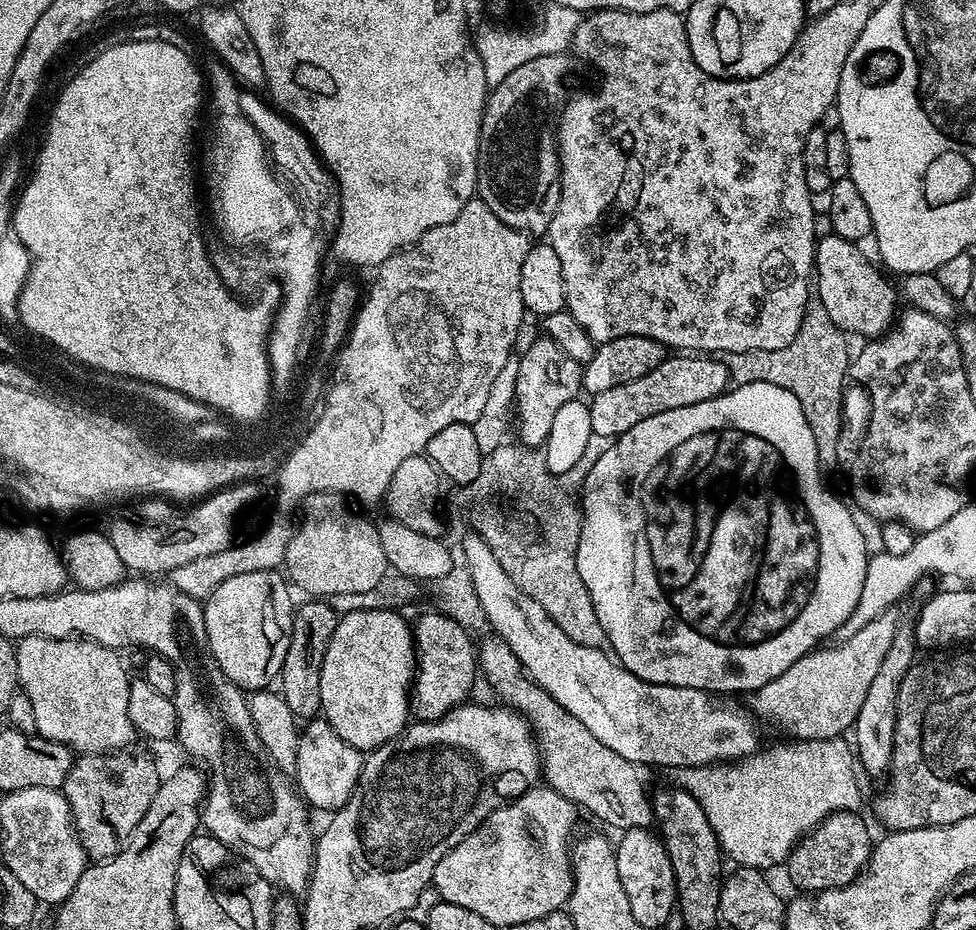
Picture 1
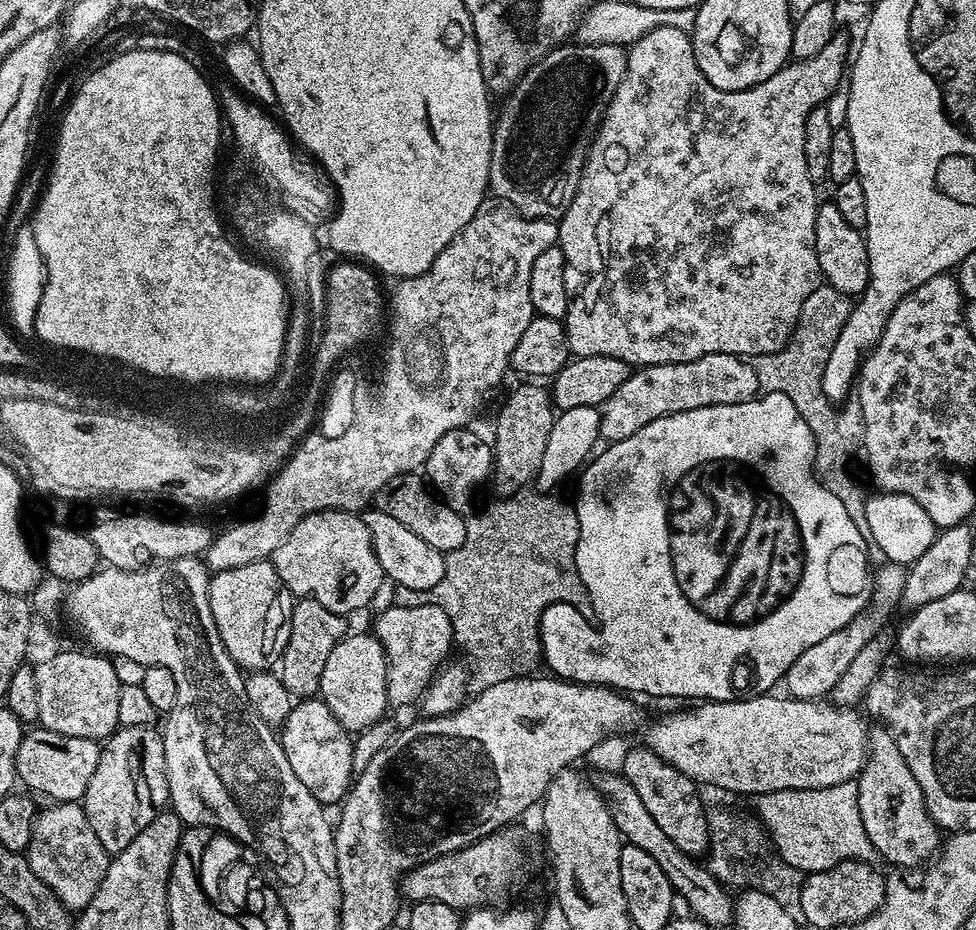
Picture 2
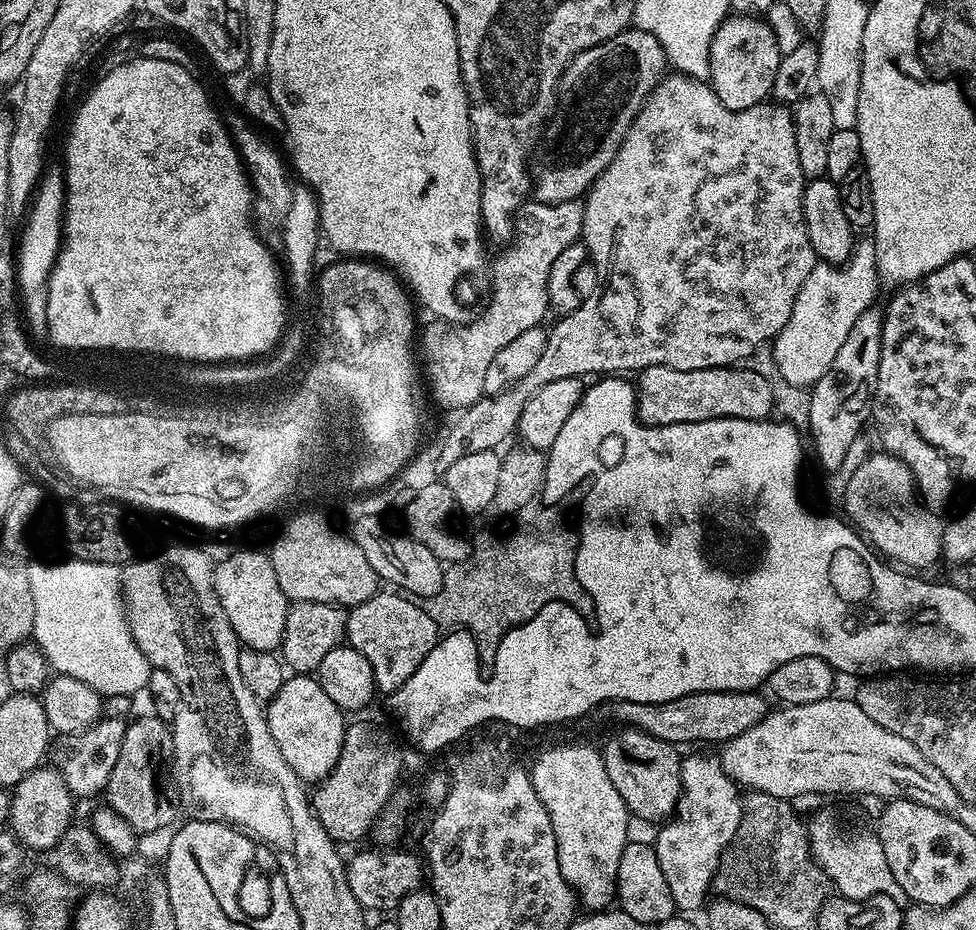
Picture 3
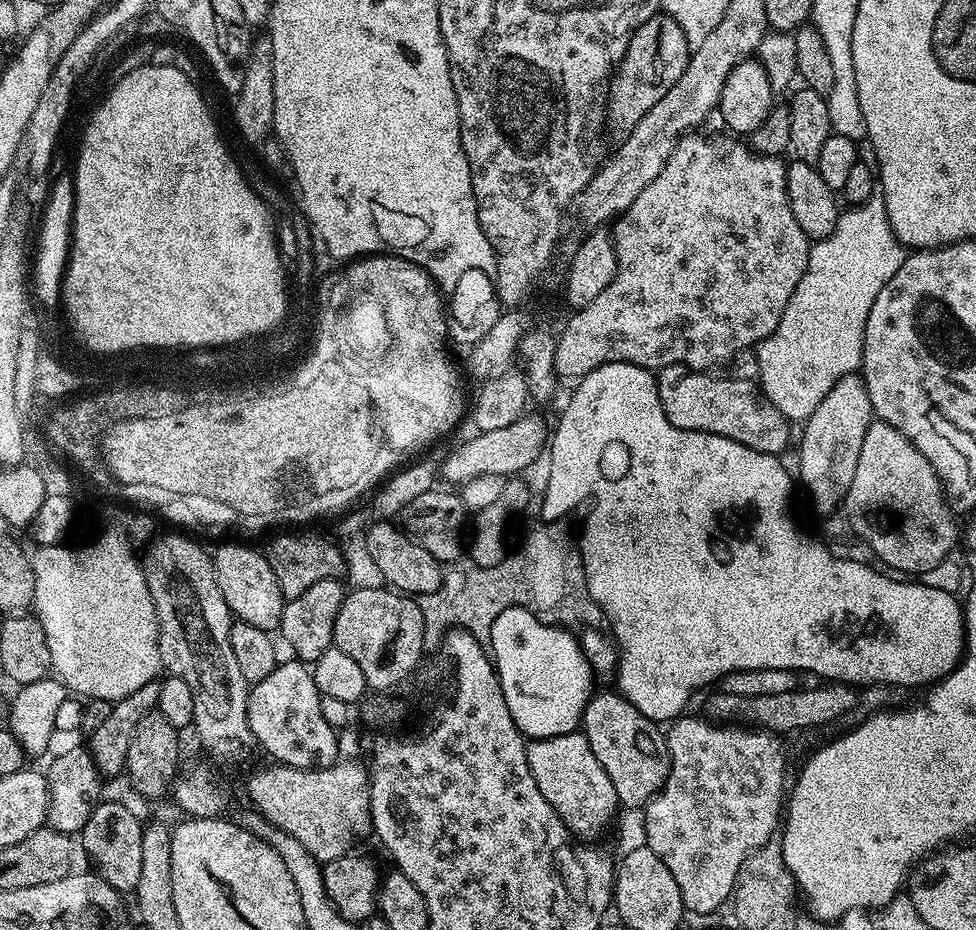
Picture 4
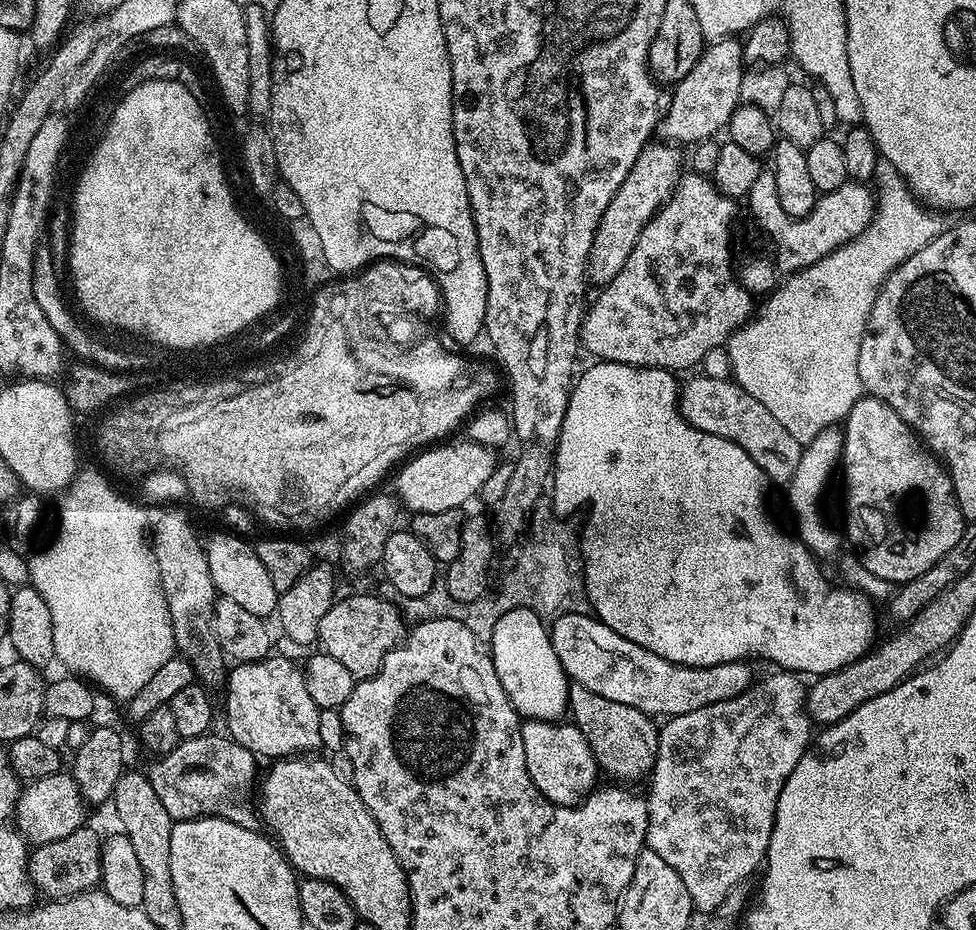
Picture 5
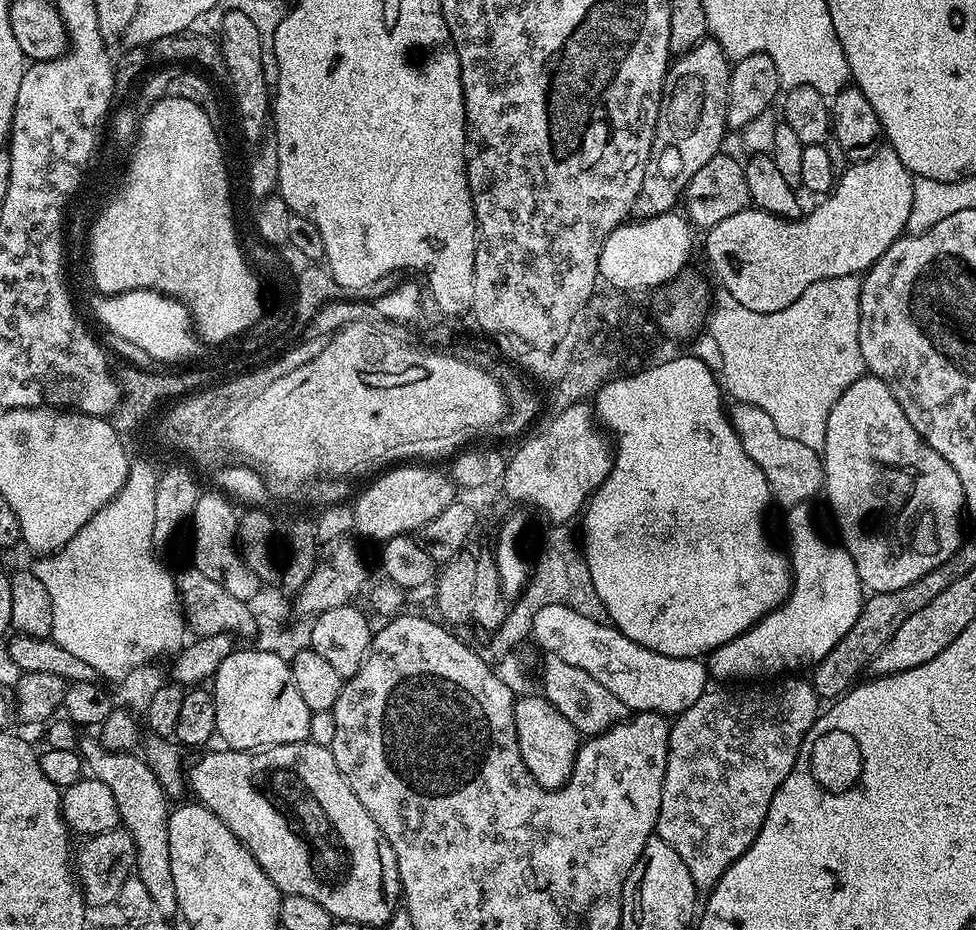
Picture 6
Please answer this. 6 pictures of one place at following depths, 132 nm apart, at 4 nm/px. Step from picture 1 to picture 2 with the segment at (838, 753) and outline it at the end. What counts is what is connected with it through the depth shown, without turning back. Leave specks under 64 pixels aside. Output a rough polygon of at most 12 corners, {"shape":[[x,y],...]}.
{"shape":[[856,780],[767,792],[755,815],[799,872],[877,859]]}

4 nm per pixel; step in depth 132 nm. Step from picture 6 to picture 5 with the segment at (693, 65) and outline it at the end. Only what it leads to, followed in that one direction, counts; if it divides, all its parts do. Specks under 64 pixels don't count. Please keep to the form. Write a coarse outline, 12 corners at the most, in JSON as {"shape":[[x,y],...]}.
{"shape":[[650,142],[610,198],[588,279],[618,278],[642,230],[680,185],[683,151]]}

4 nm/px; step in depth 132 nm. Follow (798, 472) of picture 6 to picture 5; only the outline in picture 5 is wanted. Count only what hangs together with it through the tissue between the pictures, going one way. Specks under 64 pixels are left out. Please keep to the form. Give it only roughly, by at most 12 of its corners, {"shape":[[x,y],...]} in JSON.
{"shape":[[735,380],[683,381],[690,426],[742,446],[784,486],[804,445]]}

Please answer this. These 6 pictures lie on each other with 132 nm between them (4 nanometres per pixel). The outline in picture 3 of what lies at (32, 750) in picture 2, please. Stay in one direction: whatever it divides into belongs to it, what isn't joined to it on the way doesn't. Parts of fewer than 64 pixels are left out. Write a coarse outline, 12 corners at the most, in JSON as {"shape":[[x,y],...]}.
{"shape":[[101,718],[59,737],[50,764],[73,797],[107,789],[124,720]]}

